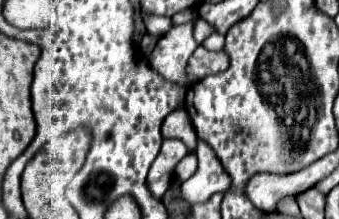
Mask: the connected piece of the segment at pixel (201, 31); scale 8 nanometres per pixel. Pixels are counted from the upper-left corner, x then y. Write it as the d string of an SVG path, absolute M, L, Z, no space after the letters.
M197 20L195 22L195 40L197 40L197 44L203 44L203 40L209 36L209 34L213 34L213 28L205 22L205 20Z

